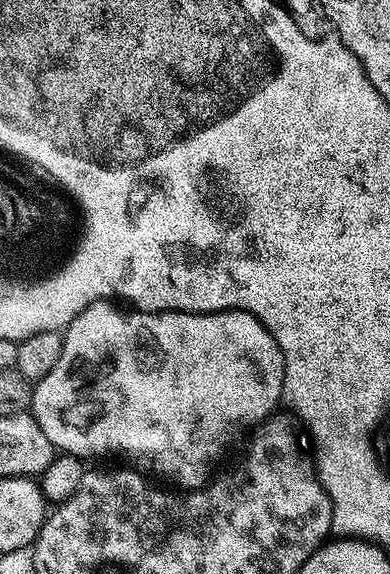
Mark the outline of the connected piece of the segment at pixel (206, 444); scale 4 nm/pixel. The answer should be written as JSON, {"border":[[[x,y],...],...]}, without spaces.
{"border":[[[97,300],[96,303],[88,305],[88,307],[65,328],[62,332],[60,358],[56,358],[56,366],[52,366],[52,370],[48,370],[48,374],[44,374],[44,378],[33,385],[32,391],[29,393],[29,411],[32,413],[36,423],[40,426],[40,430],[44,430],[44,434],[48,434],[48,440],[54,444],[55,449],[57,449],[59,453],[79,458],[87,458],[86,456],[106,456],[109,452],[114,456],[143,456],[144,459],[150,460],[150,468],[152,471],[159,472],[160,475],[167,476],[170,480],[175,480],[175,482],[178,483],[175,485],[177,485],[179,489],[193,490],[200,488],[211,479],[212,471],[210,472],[210,467],[225,454],[226,447],[228,447],[245,428],[247,428],[247,430],[253,429],[255,426],[261,424],[263,420],[268,419],[275,409],[283,403],[282,387],[284,386],[284,378],[286,377],[284,354],[280,350],[276,338],[272,338],[270,331],[268,331],[268,329],[266,329],[266,327],[264,327],[264,325],[250,312],[241,312],[240,310],[232,310],[231,308],[226,312],[140,312],[137,310],[126,310],[130,312],[121,312],[117,306],[119,307],[117,303],[111,302],[110,300]]]}

